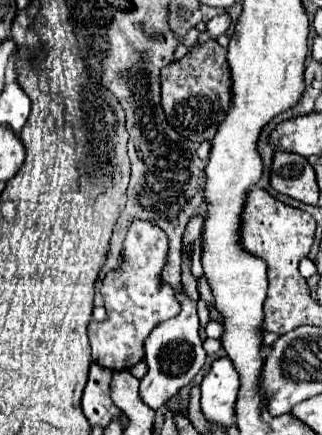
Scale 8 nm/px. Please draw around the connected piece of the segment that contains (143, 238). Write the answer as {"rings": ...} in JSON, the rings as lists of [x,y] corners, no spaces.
{"rings":[[[148,220],[130,224],[124,240],[124,262],[118,270],[102,280],[102,294],[106,300],[106,320],[90,320],[88,340],[92,346],[92,362],[102,368],[122,372],[144,360],[144,338],[152,328],[164,320],[176,318],[180,304],[176,292],[160,280],[162,266],[166,264],[168,238],[160,226]]]}

